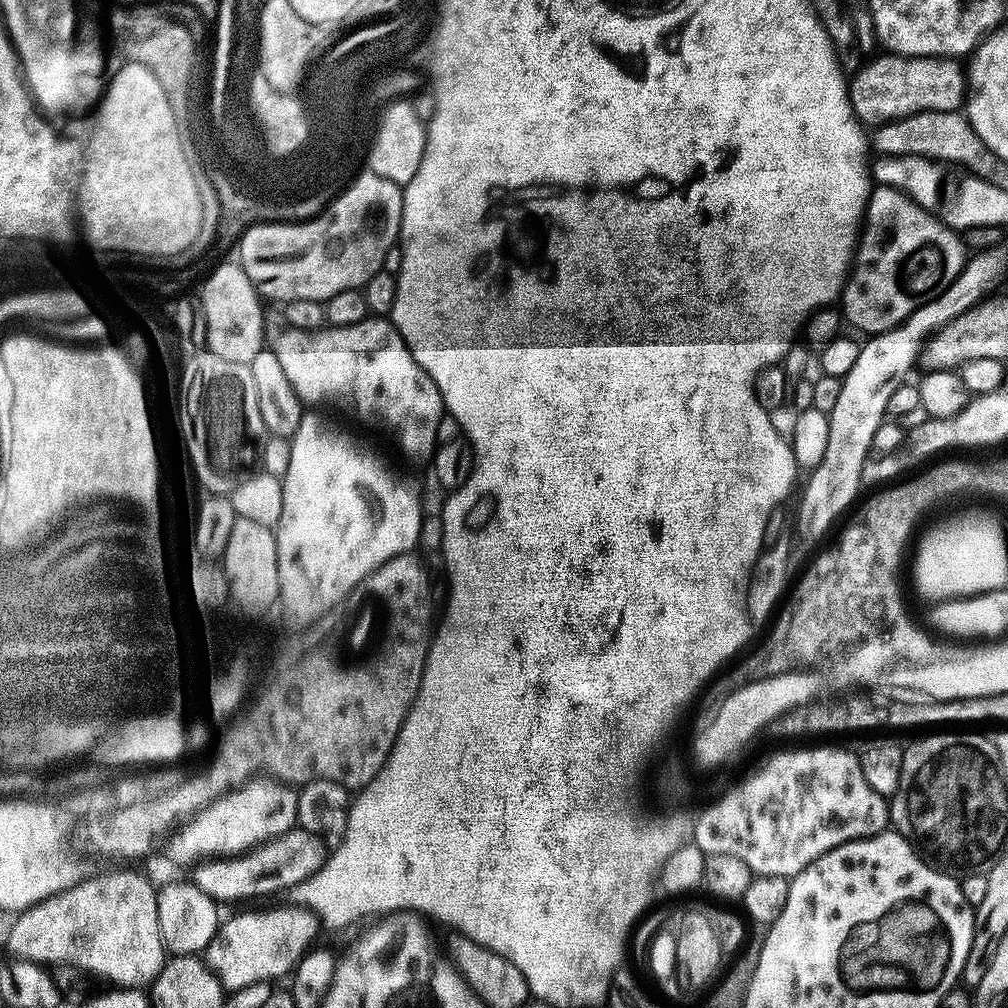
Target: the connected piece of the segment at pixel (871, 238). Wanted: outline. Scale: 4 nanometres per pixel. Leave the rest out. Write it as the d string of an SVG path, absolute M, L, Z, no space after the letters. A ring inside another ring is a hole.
M876 186L871 189L866 215L862 221L862 243L854 260L854 278L847 281L842 292L844 310L842 316L864 334L888 332L901 324L914 310L926 302L938 298L960 276L966 263L964 244L943 224L928 213L906 192L891 186Z

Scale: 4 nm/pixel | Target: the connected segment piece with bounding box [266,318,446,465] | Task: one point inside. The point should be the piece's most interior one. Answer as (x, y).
(367, 370)

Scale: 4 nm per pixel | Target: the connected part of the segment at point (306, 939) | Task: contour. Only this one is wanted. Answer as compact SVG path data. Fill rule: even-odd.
M287 906L288 908L268 908L265 912L240 912L223 921L216 929L216 936L206 949L206 965L216 976L221 988L228 992L237 992L242 986L250 986L254 982L276 982L279 976L287 977L309 951L312 939L316 936L318 921L306 908Z

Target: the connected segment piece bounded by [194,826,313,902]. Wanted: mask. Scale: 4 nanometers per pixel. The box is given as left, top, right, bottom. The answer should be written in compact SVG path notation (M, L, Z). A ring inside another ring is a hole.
M302 826L293 828L274 840L268 841L267 844L237 857L205 861L195 867L194 882L207 896L211 896L217 902L270 894L280 888L290 890L294 885L301 884L306 878L313 876L311 872L304 872L304 856L296 856L298 836L304 836L305 829ZM277 871L278 878L271 876Z

